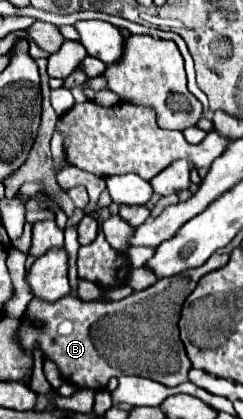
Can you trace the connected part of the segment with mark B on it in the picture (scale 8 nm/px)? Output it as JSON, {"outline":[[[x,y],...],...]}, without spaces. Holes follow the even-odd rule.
{"outline":[[[213,253],[201,267],[159,279],[155,285],[111,303],[87,303],[73,295],[65,295],[53,303],[31,299],[25,319],[21,321],[21,343],[27,351],[41,347],[45,357],[57,363],[65,381],[81,389],[101,391],[107,387],[111,377],[121,375],[139,375],[167,387],[175,387],[187,381],[187,373],[191,369],[191,361],[177,333],[181,307],[197,287],[197,281],[227,261],[227,253]],[[31,319],[41,321],[43,327],[33,327]],[[107,361],[111,361],[111,365]]]}

